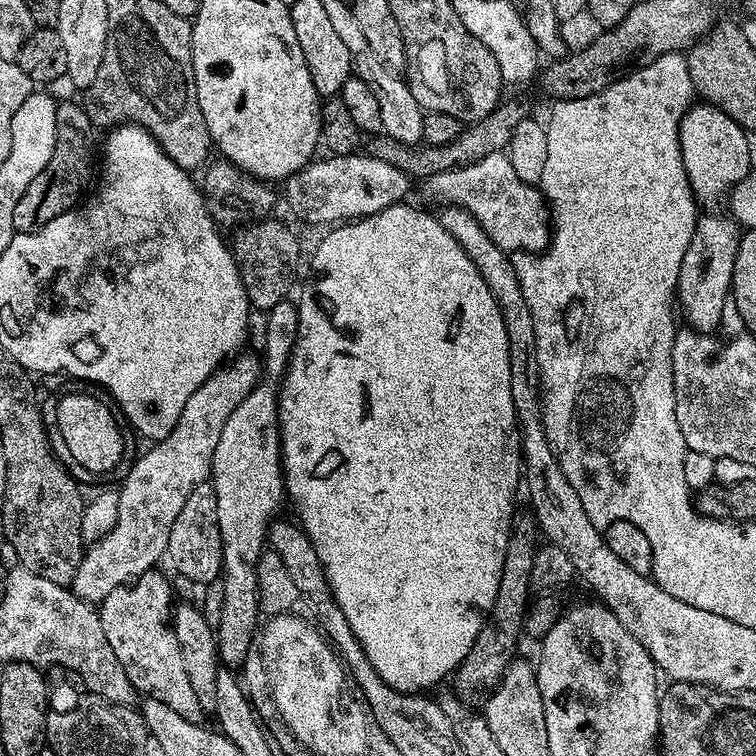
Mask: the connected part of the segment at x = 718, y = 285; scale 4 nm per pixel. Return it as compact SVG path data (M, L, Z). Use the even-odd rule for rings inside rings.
M701 215L696 221L696 232L682 258L682 270L676 283L678 308L684 311L689 325L701 334L712 334L724 316L724 307L729 307L734 274L734 258L738 254L738 225L724 216Z

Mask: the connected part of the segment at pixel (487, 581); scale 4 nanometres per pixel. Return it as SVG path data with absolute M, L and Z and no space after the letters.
M408 202L392 204L373 216L361 216L359 220L341 223L333 227L320 240L316 253L312 256L312 277L304 284L298 299L298 338L292 347L292 356L288 360L288 368L279 385L280 393L280 458L284 462L284 490L290 504L296 507L295 519L304 533L310 538L314 550L322 562L322 570L326 570L326 578L330 582L330 590L342 610L346 614L346 622L350 622L350 630L354 630L354 638L366 650L366 658L370 658L370 666L378 670L378 678L386 682L394 690L423 693L424 688L432 688L439 680L453 675L460 663L470 655L470 646L474 646L474 638L478 638L478 630L488 619L488 611L494 606L494 598L498 594L498 581L502 578L502 562L506 562L506 546L512 533L510 513L517 507L516 487L522 484L522 445L520 442L520 426L516 423L514 398L510 394L510 342L506 338L506 322L502 322L502 310L498 310L498 302L494 302L494 294L490 294L490 286L482 282L482 274L478 274L478 266L466 258L466 250L442 230L439 219L420 208L411 208Z

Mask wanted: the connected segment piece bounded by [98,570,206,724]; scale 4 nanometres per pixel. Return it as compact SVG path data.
M160 570L144 572L130 584L118 586L118 590L110 590L106 598L100 601L98 611L102 622L102 631L106 634L106 642L110 642L110 650L114 650L114 658L122 662L126 670L126 678L136 687L137 693L147 699L166 702L170 710L182 714L195 724L201 723L206 716L206 709L198 702L198 694L190 687L190 678L186 678L186 666L182 666L182 650L178 650L178 638L174 638L172 629L172 584L160 573Z

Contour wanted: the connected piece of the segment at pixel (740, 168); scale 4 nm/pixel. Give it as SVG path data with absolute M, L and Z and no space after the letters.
M700 102L685 112L684 117L680 119L680 153L692 191L701 205L712 204L720 195L723 197L731 193L736 184L742 182L748 177L748 173L753 171L749 139L749 133L735 118L722 109L714 107L713 104Z

